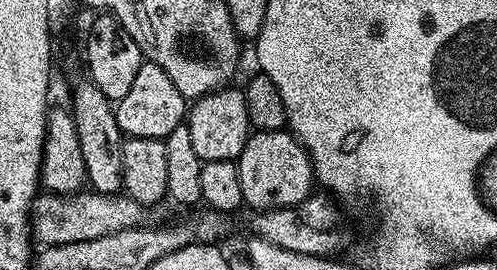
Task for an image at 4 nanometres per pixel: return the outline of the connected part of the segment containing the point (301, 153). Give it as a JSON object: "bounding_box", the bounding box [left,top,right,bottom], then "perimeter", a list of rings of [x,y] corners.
{"bounding_box":[237,128,315,210],"perimeter":[[[286,128],[252,132],[237,164],[241,175],[241,195],[248,206],[252,205],[252,210],[288,209],[312,196],[315,170],[311,168],[311,156],[295,134]]]}

